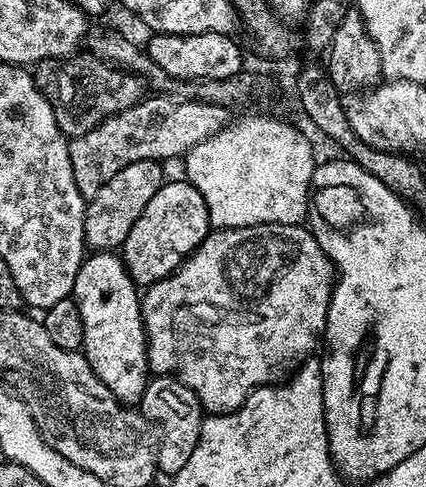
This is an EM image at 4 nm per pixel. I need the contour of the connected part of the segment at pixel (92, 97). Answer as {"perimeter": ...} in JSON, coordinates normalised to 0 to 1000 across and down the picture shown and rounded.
{"perimeter":[[[178,111],[153,123],[106,123],[80,142],[77,154],[92,189],[120,214],[134,259],[160,283],[209,275],[209,267],[265,242],[265,234],[303,226],[340,197],[338,166],[317,150],[272,140],[211,111]]]}

